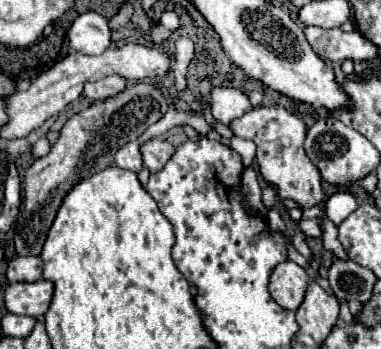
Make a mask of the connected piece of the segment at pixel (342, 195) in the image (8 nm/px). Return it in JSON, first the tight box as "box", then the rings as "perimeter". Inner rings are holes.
{"box":[331,191,357,225],"perimeter":[[[339,191],[331,195],[331,221],[339,225],[345,217],[349,217],[357,209],[357,199],[353,193]]]}

